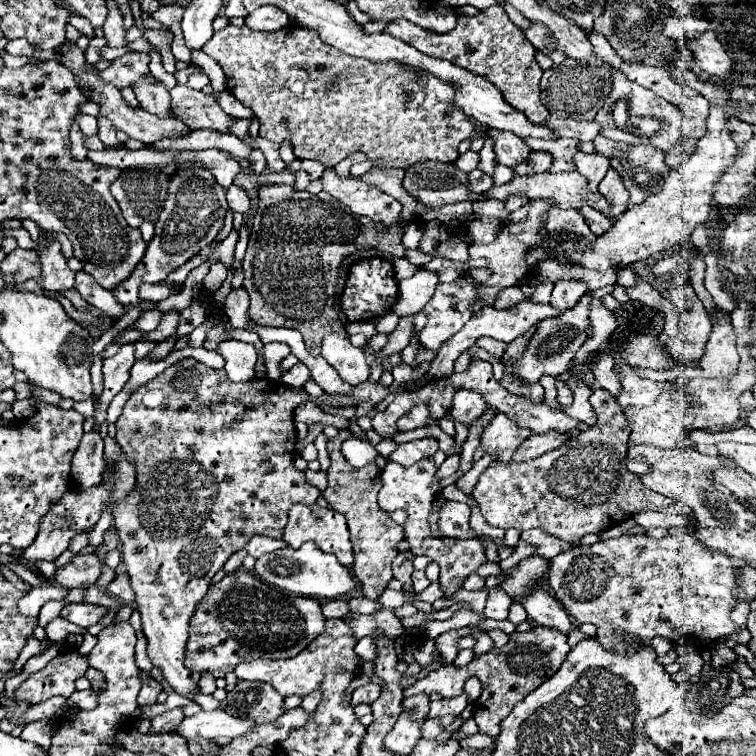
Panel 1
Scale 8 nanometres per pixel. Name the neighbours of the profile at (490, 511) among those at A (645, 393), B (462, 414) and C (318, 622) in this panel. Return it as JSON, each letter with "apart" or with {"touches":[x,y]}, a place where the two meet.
{"A":{"touches":[618,404]},"B":"apart","C":"apart"}

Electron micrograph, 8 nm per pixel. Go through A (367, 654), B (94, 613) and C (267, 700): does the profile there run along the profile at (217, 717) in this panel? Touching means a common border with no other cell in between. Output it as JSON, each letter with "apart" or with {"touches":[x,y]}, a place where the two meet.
{"A":"apart","B":"apart","C":{"touches":[239,717]}}

